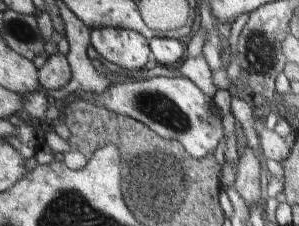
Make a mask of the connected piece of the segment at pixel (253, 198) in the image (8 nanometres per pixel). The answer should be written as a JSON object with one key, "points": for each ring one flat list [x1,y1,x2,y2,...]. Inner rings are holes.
{"points":[[242,142,243,155,239,160,236,174,236,186,238,192,251,207,253,203,259,203,262,198,262,186,260,186,260,158,259,152,248,149,246,142]]}

